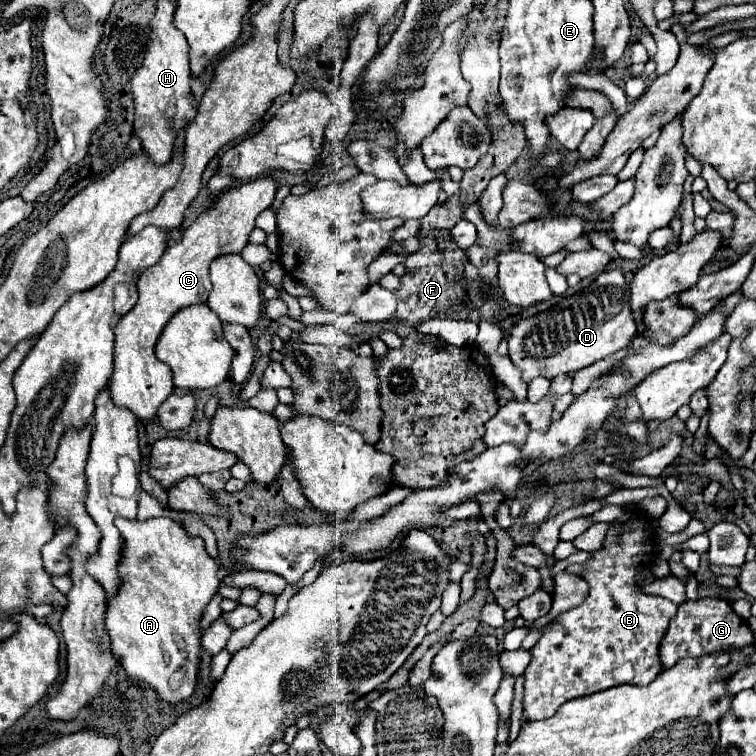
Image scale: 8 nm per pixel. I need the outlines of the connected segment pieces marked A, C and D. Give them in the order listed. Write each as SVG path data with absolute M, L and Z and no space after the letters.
M167 517L147 521L115 519L115 527L125 539L125 549L123 567L119 567L119 571L123 571L123 587L119 589L119 595L107 603L105 611L105 629L111 637L111 651L115 659L121 661L129 679L147 683L165 703L181 703L185 697L191 697L197 685L203 653L199 623L207 603L221 585L217 577L219 565L205 551L203 539L189 537L179 523Z
M271 177L255 179L225 191L209 211L199 215L199 219L185 229L181 241L169 247L155 267L143 271L137 283L137 305L115 327L115 371L109 383L109 393L117 407L133 411L139 421L157 419L161 403L175 389L171 367L155 357L155 345L165 325L181 309L207 303L211 291L211 261L225 253L243 251L243 247L249 243L249 233L255 229L257 215L271 207L275 191L275 181Z
M621 269L603 271L581 293L561 297L547 311L519 321L509 337L509 359L523 373L523 381L529 383L537 375L555 379L561 373L575 373L631 347L637 327L629 311L627 287Z

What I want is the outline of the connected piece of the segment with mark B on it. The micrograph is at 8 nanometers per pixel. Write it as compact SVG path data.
M633 509L631 517L625 521L631 523L631 529L625 529L621 535L617 535L615 529L607 533L603 549L595 551L593 557L585 563L583 579L589 583L589 597L575 609L561 613L549 629L541 635L537 645L533 647L533 657L529 667L525 669L525 693L523 693L523 715L525 719L549 719L557 713L559 705L563 701L591 695L615 685L635 685L645 687L649 685L661 671L659 671L659 639L663 637L663 631L667 631L667 623L675 617L677 605L665 597L657 595L643 595L637 591L635 575L641 567L645 567L645 561L653 561L657 555L657 547L643 545L645 539L655 539L655 533L649 529L651 519L639 511Z

